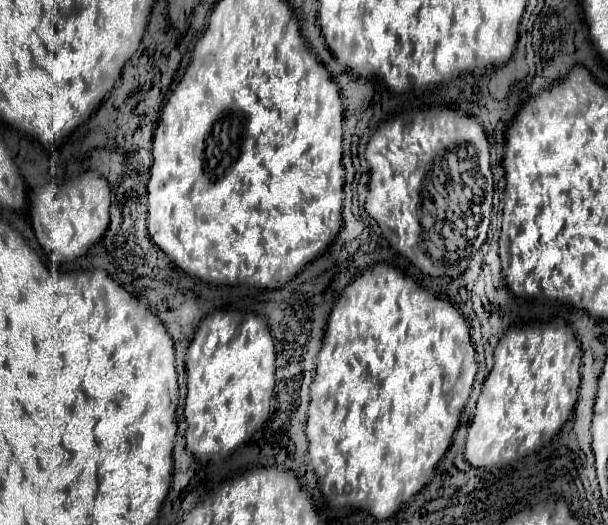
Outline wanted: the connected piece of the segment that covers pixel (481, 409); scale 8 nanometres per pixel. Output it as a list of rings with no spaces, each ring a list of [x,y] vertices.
[[[549,322],[549,324],[511,328],[495,348],[495,366],[483,384],[475,416],[467,432],[467,444],[465,444],[467,462],[475,468],[488,470],[503,468],[549,444],[551,438],[561,430],[561,426],[573,414],[579,380],[581,380],[579,366],[581,366],[581,348],[573,330],[567,324]]]

